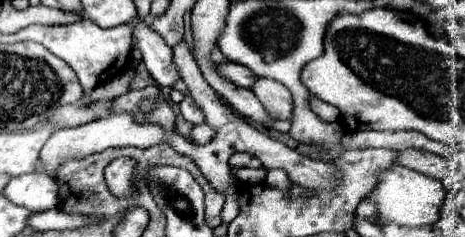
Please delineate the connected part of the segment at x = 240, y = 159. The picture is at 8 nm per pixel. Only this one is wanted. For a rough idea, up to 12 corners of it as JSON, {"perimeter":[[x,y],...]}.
{"perimeter":[[234,153],[230,167],[260,167],[260,161],[248,153]]}

